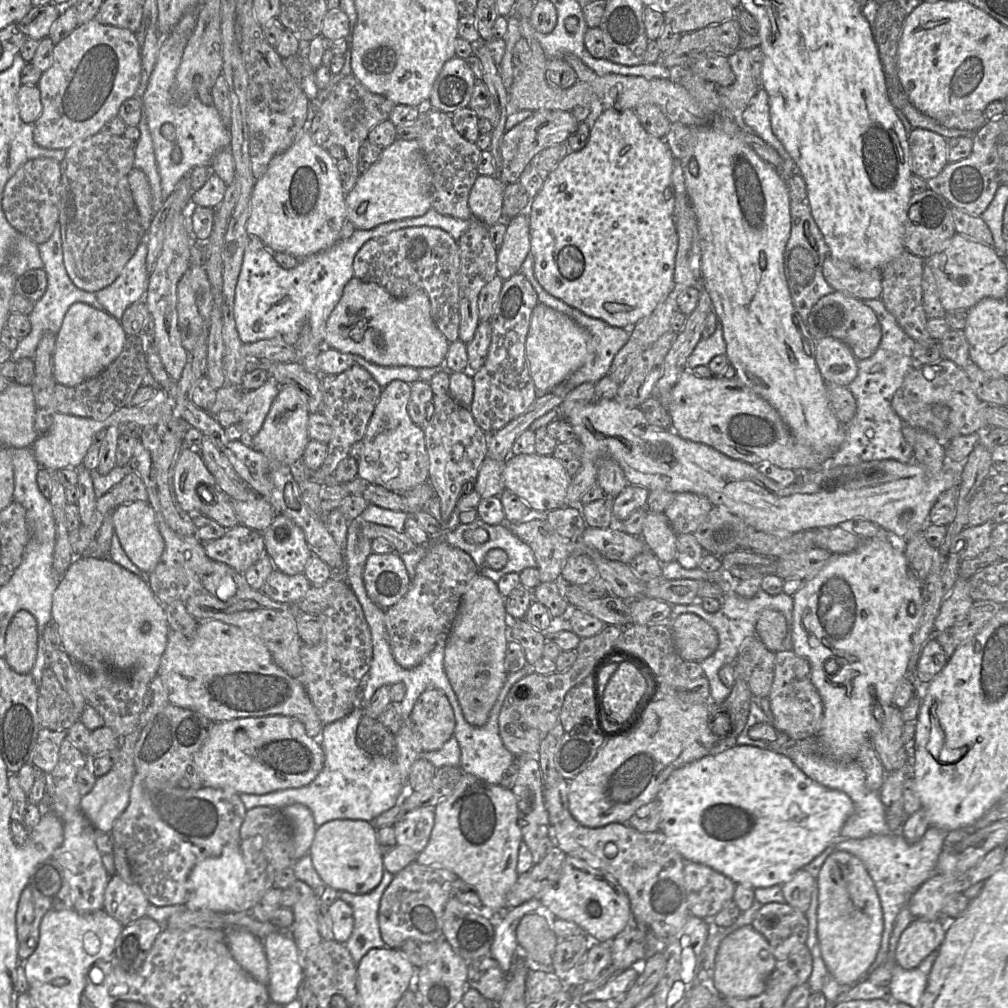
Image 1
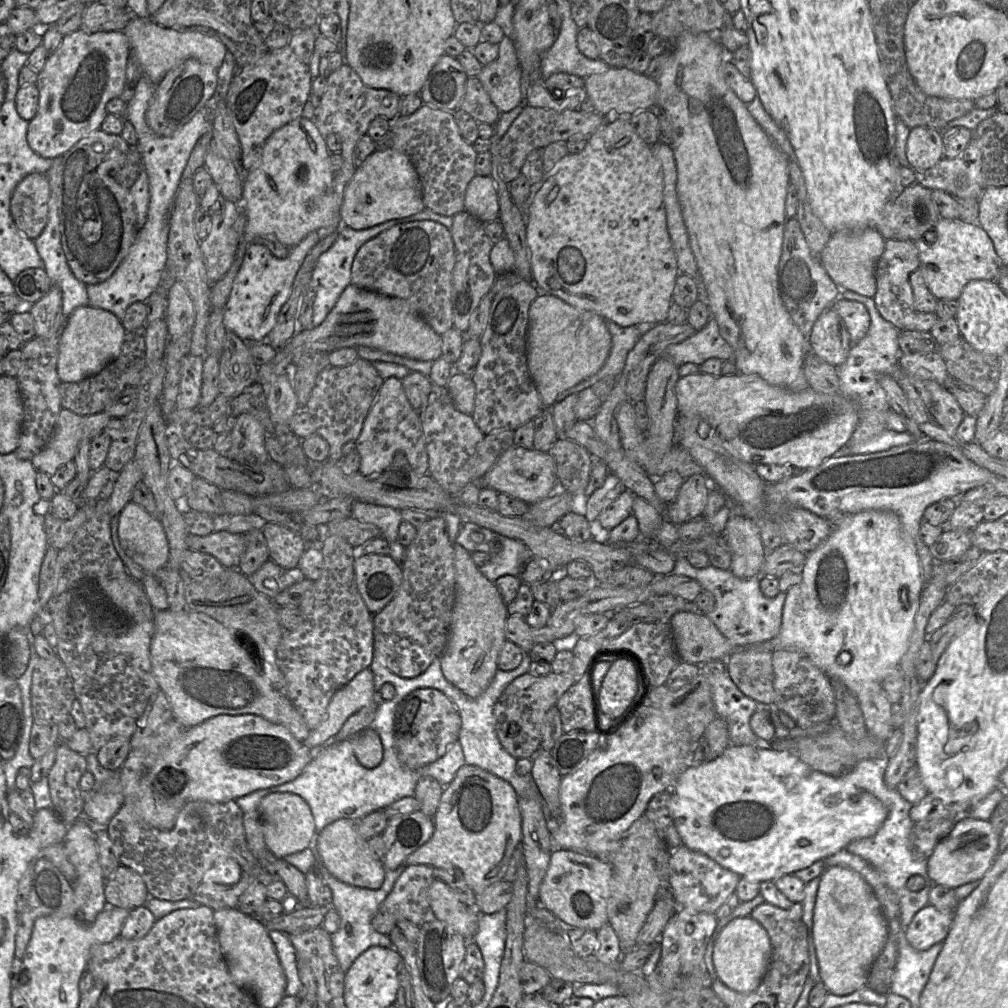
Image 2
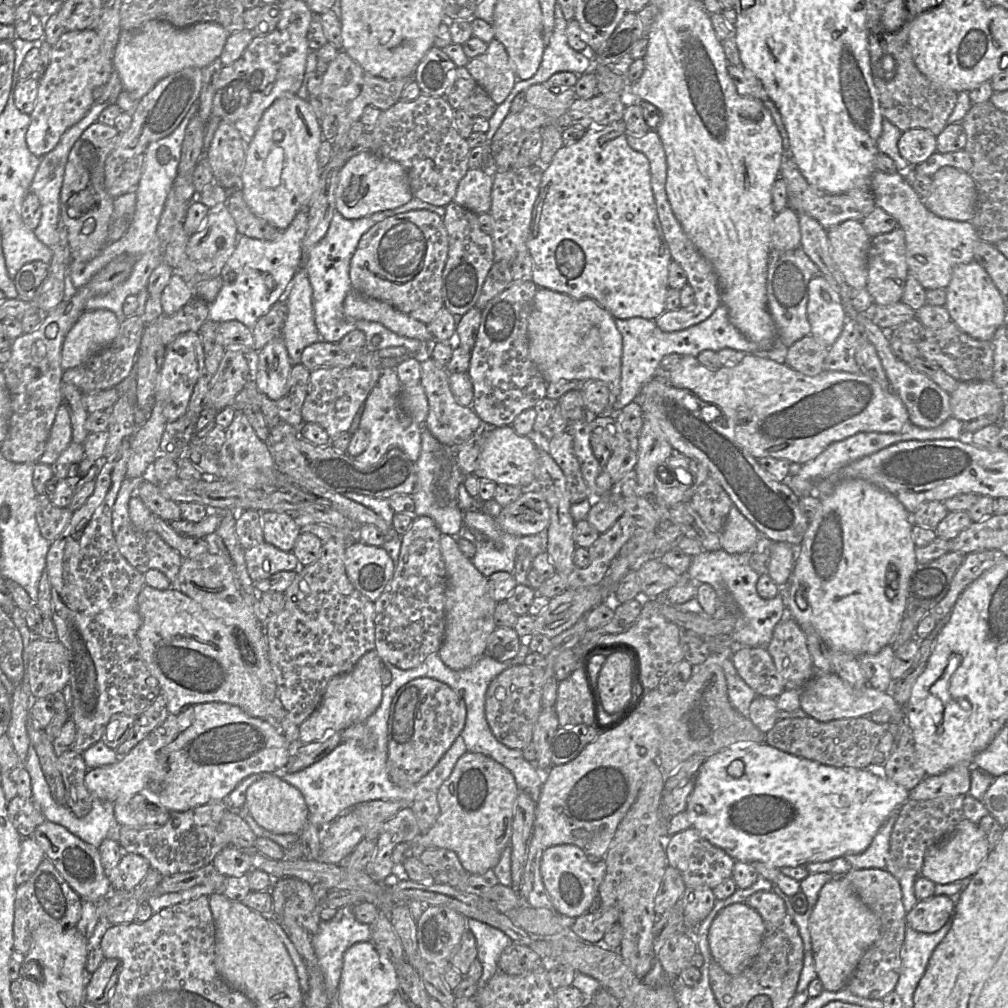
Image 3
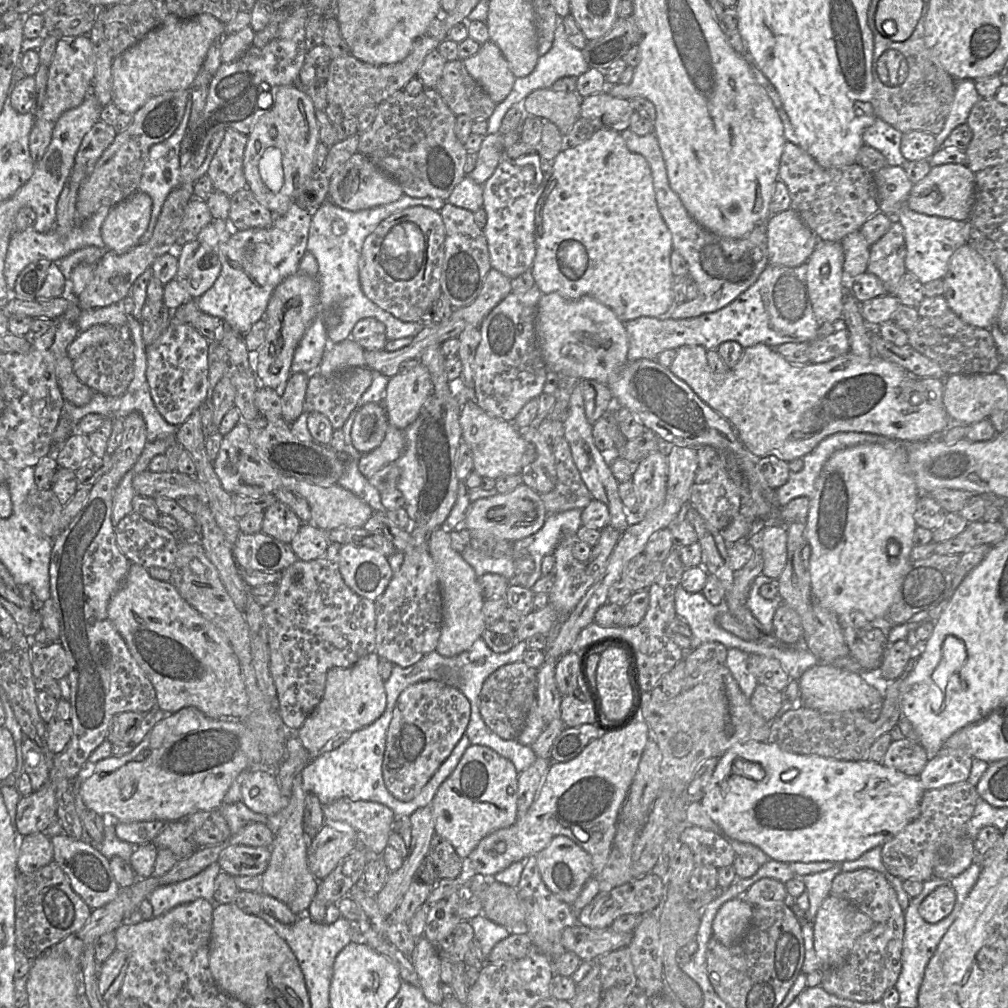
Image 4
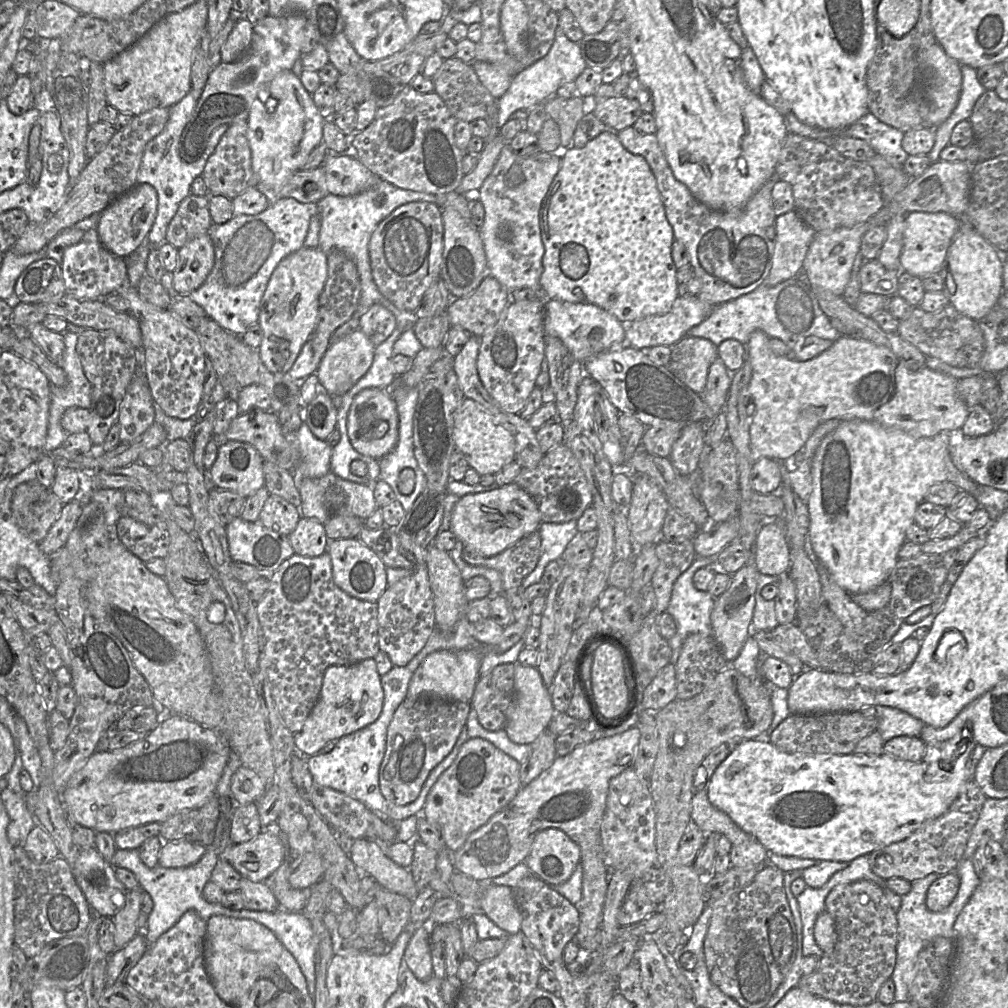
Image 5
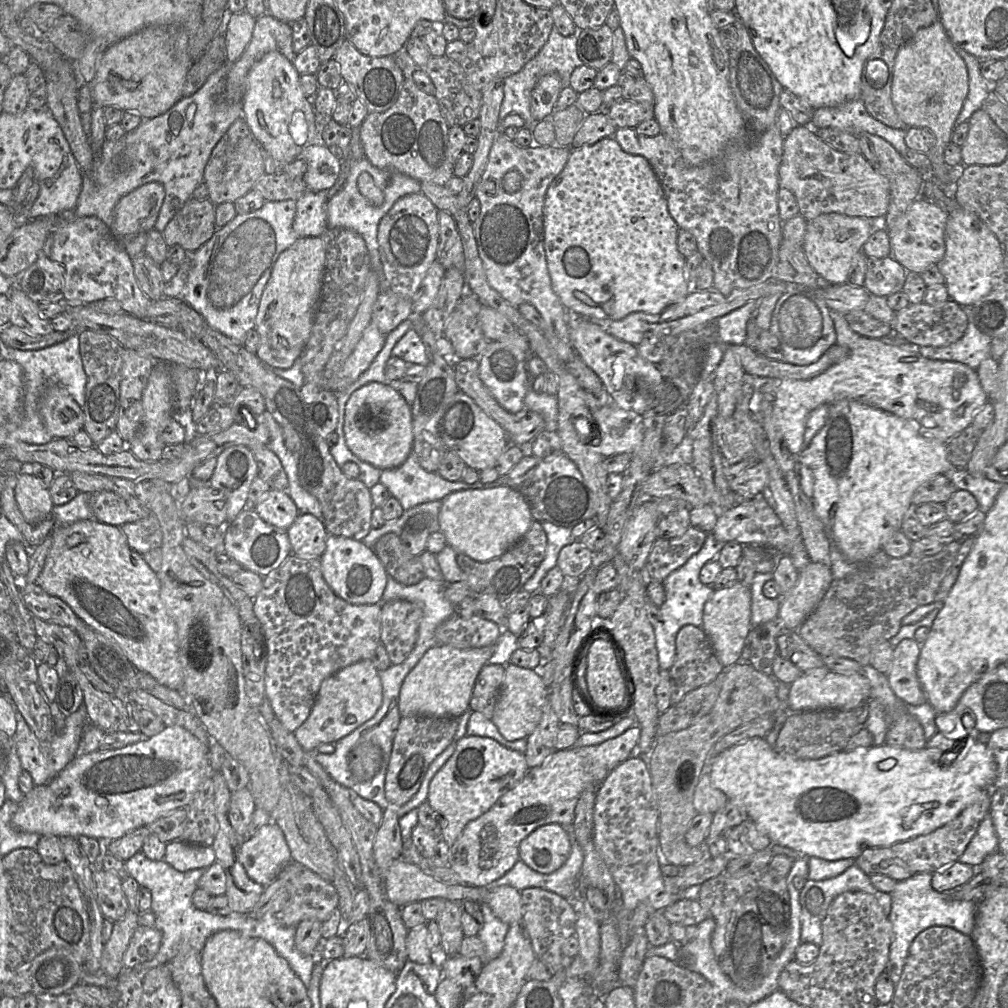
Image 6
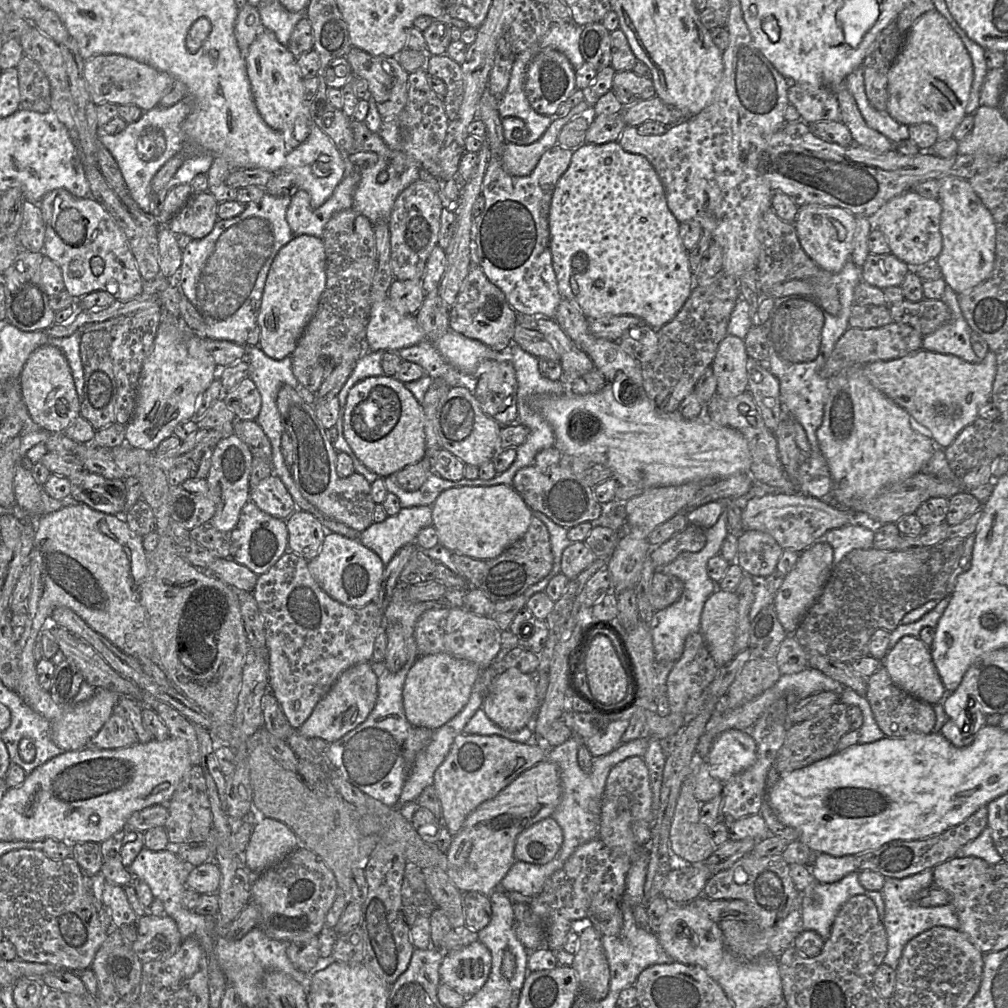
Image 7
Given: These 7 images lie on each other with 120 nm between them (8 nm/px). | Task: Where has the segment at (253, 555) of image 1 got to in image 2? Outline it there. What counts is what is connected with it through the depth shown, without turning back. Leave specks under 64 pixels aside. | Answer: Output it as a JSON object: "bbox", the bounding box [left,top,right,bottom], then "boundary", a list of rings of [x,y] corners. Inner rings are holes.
{"bbox":[186,530,246,569],"boundary":[[[227,530],[214,531],[207,536],[189,534],[186,542],[189,549],[211,555],[229,569],[238,569],[246,548],[245,534]]]}

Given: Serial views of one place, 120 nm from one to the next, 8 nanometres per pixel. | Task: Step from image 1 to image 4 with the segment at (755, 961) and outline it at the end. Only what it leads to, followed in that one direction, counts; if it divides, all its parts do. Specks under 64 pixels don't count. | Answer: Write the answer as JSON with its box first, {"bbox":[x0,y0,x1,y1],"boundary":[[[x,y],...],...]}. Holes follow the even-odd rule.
{"bbox":[712,897,753,946],"boundary":[[[741,897],[724,903],[713,920],[712,934],[725,946],[738,943],[747,932],[753,914],[752,905]]]}

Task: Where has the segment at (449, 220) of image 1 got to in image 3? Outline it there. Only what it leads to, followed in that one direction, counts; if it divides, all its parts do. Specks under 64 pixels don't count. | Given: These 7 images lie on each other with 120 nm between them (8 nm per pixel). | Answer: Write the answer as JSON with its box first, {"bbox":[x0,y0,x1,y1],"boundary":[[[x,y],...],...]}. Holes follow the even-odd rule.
{"bbox":[208,197,445,352],"boundary":[[[415,197],[400,207],[376,212],[359,219],[349,220],[344,218],[338,211],[335,211],[325,236],[311,249],[307,262],[302,266],[308,274],[313,290],[312,303],[315,325],[324,341],[339,343],[350,331],[358,329],[363,331],[364,334],[368,335],[368,338],[374,336],[372,339],[372,345],[377,345],[374,347],[374,350],[381,349],[384,345],[400,345],[403,347],[408,347],[411,352],[415,352],[416,350],[429,351],[429,347],[431,346],[430,343],[400,336],[378,322],[349,318],[345,315],[343,310],[343,302],[345,297],[352,290],[349,277],[350,261],[361,237],[372,226],[386,219],[387,217],[420,209],[426,209],[434,212],[442,219],[445,215],[445,207],[434,206]],[[301,210],[296,214],[290,225],[285,230],[280,231],[278,237],[273,241],[239,236],[233,254],[221,271],[222,287],[216,299],[208,305],[209,320],[215,323],[238,321],[247,328],[253,329],[258,319],[267,314],[272,306],[286,295],[294,274],[301,267],[302,242],[307,230],[307,210]]]}

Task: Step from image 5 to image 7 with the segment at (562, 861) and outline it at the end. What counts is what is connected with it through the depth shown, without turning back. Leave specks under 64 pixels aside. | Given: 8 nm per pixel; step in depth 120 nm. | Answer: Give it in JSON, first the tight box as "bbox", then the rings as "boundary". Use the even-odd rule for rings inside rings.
{"bbox":[514,817,562,865],"boundary":[[[547,817],[518,835],[514,856],[517,861],[544,865],[556,856],[562,843],[561,827],[552,817]]]}

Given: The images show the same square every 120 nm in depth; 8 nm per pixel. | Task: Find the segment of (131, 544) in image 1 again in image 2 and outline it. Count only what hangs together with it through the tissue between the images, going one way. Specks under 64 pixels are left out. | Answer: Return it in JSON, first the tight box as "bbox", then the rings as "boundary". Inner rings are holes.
{"bbox":[118,501,169,574],"boundary":[[[130,501],[118,515],[119,542],[147,574],[166,566],[169,543],[160,520]]]}

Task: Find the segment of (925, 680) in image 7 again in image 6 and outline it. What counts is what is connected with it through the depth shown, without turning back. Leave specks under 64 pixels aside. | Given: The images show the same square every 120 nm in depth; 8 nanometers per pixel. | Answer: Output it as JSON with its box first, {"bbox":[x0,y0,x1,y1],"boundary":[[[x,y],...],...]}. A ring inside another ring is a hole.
{"bbox":[887,639,927,706],"boundary":[[[903,639],[894,648],[892,664],[887,674],[889,686],[905,704],[920,706],[927,702],[917,677],[917,662],[921,645],[914,639]]]}

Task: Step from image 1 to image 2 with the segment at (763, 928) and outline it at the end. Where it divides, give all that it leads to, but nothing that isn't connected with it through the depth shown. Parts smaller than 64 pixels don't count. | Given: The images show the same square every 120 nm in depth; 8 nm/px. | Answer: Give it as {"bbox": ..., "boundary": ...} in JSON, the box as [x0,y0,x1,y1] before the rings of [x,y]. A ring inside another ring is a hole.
{"bbox":[751,901,803,947],"boundary":[[[764,901],[757,905],[751,914],[755,920],[757,920],[767,931],[772,947],[778,944],[779,938],[783,939],[784,933],[788,933],[794,927],[794,922],[802,919],[803,905],[800,903],[794,903],[789,909],[784,909],[776,906],[772,903]]]}

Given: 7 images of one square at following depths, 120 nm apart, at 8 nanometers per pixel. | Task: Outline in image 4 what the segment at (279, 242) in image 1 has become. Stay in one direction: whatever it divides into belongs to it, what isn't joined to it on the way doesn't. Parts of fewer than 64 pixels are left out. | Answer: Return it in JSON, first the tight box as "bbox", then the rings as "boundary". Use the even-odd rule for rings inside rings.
{"bbox":[243,84,320,216],"boundary":[[[292,84],[276,86],[269,91],[273,98],[272,105],[258,110],[258,117],[247,135],[243,172],[246,187],[256,200],[274,216],[281,216],[294,202],[295,191],[314,170],[313,158],[320,135],[314,104],[305,89]]]}

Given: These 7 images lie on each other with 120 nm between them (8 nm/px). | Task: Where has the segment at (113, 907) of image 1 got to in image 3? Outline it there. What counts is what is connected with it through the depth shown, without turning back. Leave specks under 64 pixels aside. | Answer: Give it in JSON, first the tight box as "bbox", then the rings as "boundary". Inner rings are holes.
{"bbox":[111,854,150,891],"boundary":[[[124,854],[114,872],[111,891],[132,890],[138,886],[150,870],[149,862],[137,854]]]}

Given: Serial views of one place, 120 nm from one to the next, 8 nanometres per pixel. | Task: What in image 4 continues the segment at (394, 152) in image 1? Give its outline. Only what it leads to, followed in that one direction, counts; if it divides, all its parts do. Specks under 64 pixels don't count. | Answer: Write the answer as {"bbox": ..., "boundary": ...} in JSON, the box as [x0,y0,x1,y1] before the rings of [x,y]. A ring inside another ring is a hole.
{"bbox":[328,152,404,211],"boundary":[[[356,152],[332,175],[328,199],[340,208],[359,211],[397,201],[404,194],[399,183],[375,166],[366,156]]]}

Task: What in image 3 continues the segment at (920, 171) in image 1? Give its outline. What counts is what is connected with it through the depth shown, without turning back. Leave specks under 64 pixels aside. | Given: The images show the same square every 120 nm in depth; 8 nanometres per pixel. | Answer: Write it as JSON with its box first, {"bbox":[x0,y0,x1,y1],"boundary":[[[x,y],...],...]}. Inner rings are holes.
{"bbox":[898,129,937,166],"boundary":[[[909,129],[902,132],[898,149],[911,166],[916,166],[937,151],[937,137],[927,129]]]}

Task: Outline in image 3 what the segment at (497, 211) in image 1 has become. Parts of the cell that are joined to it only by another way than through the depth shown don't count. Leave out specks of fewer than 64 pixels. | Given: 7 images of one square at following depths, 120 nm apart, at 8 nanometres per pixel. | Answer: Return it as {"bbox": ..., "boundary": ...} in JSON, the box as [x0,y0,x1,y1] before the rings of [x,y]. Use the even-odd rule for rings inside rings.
{"bbox":[454,168,493,215],"boundary":[[[484,168],[469,169],[458,184],[454,203],[479,215],[489,213],[491,208],[491,194],[493,173]]]}

